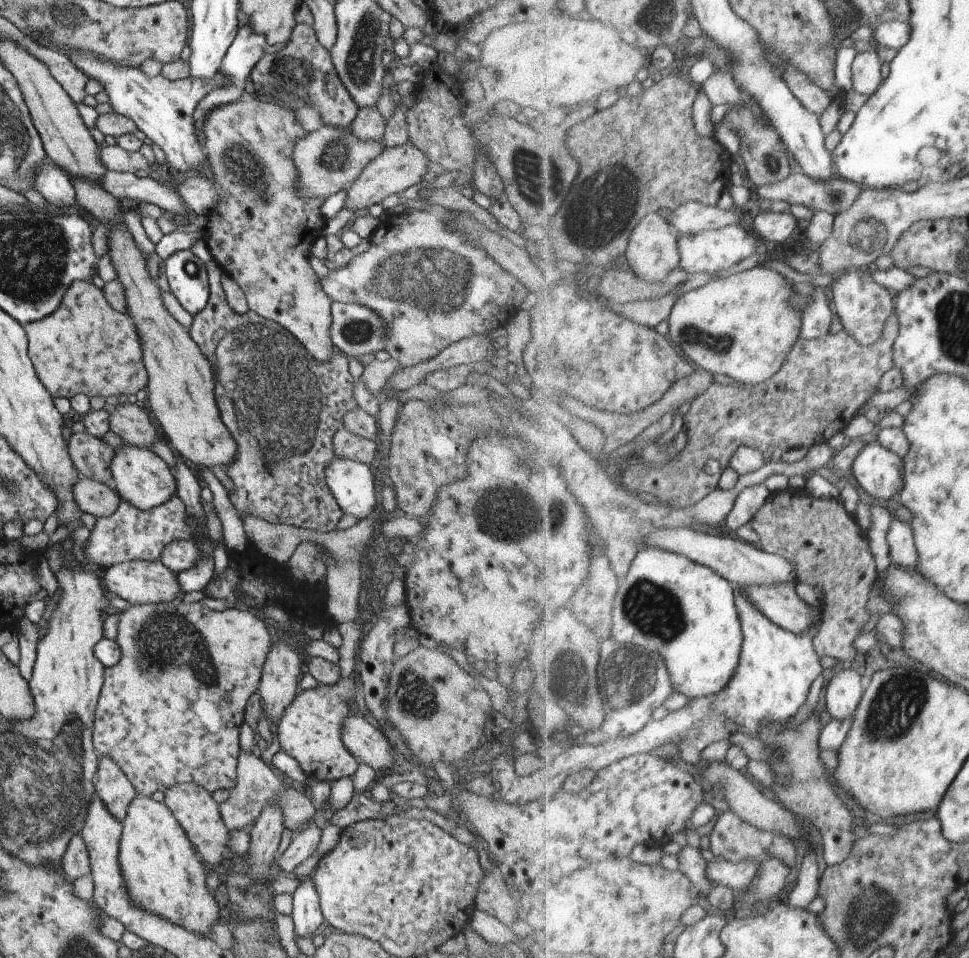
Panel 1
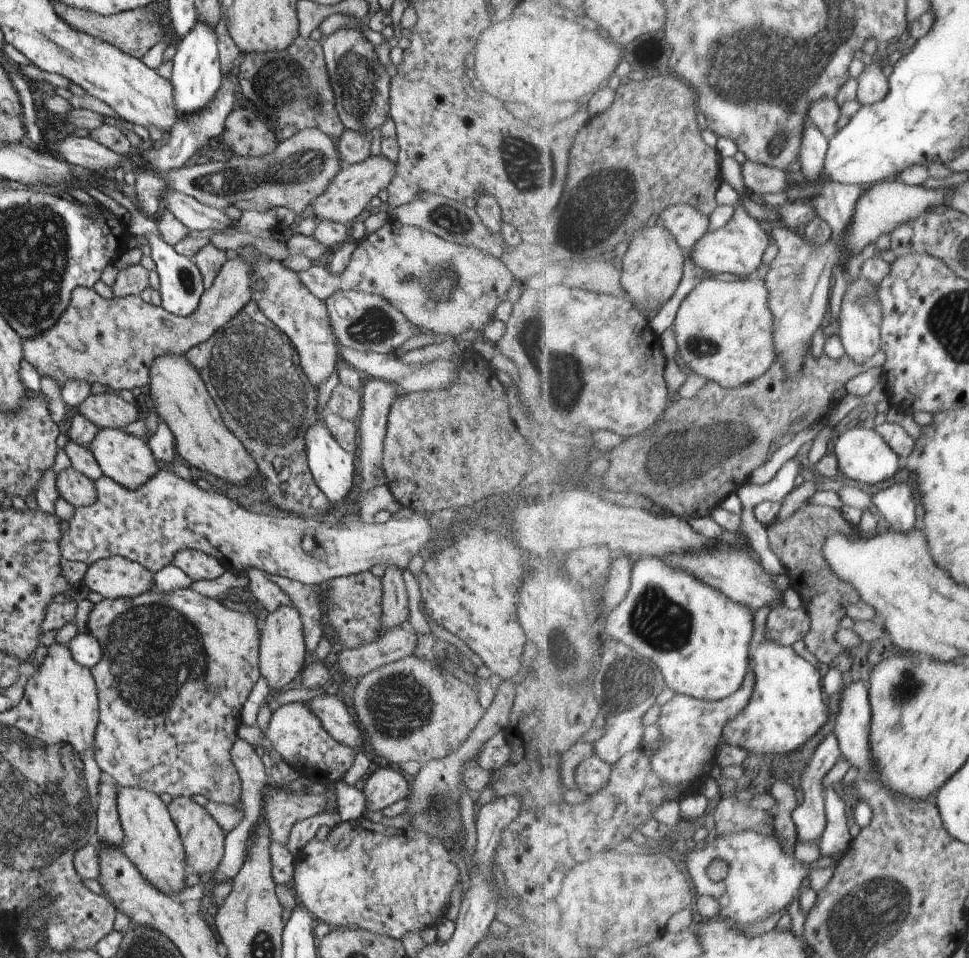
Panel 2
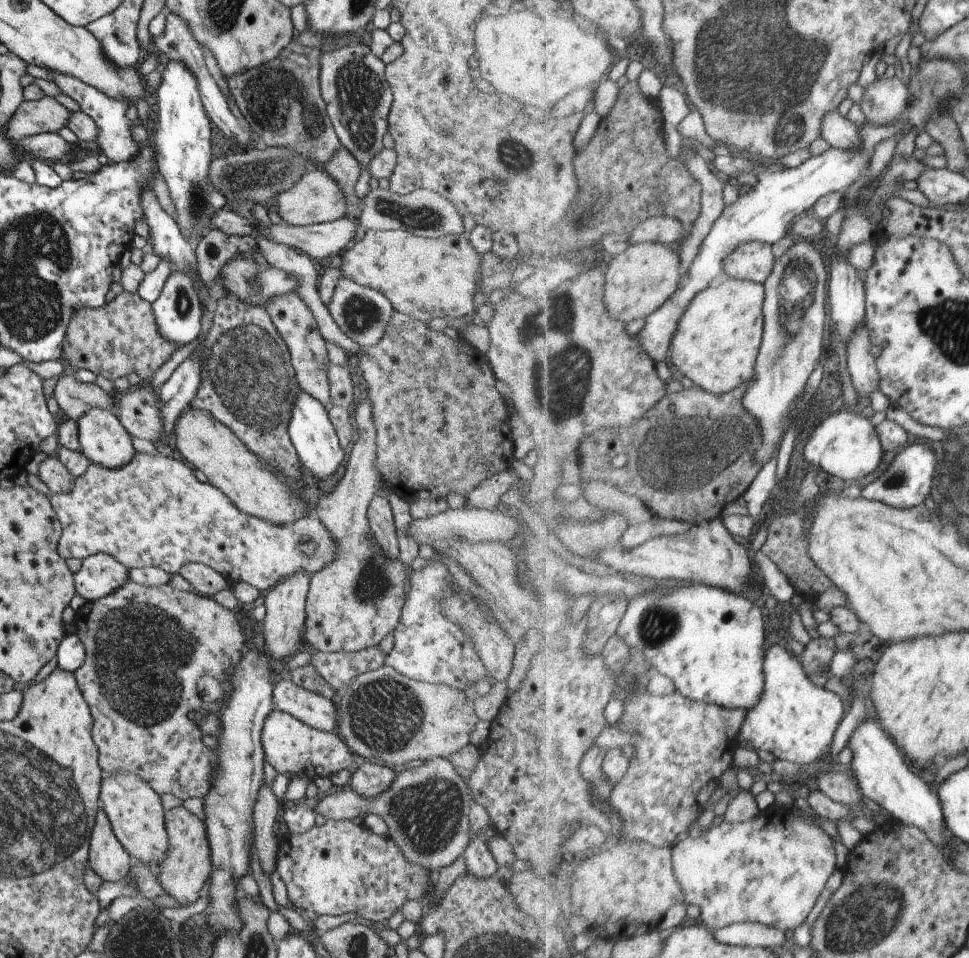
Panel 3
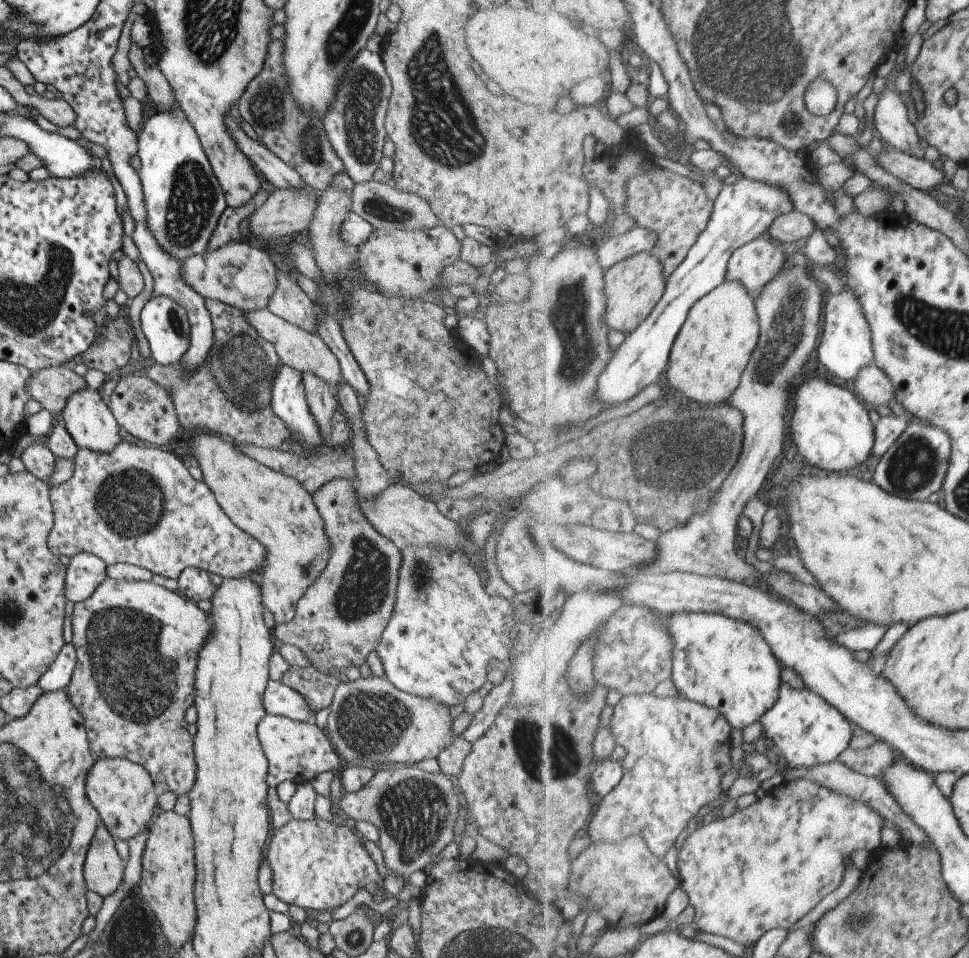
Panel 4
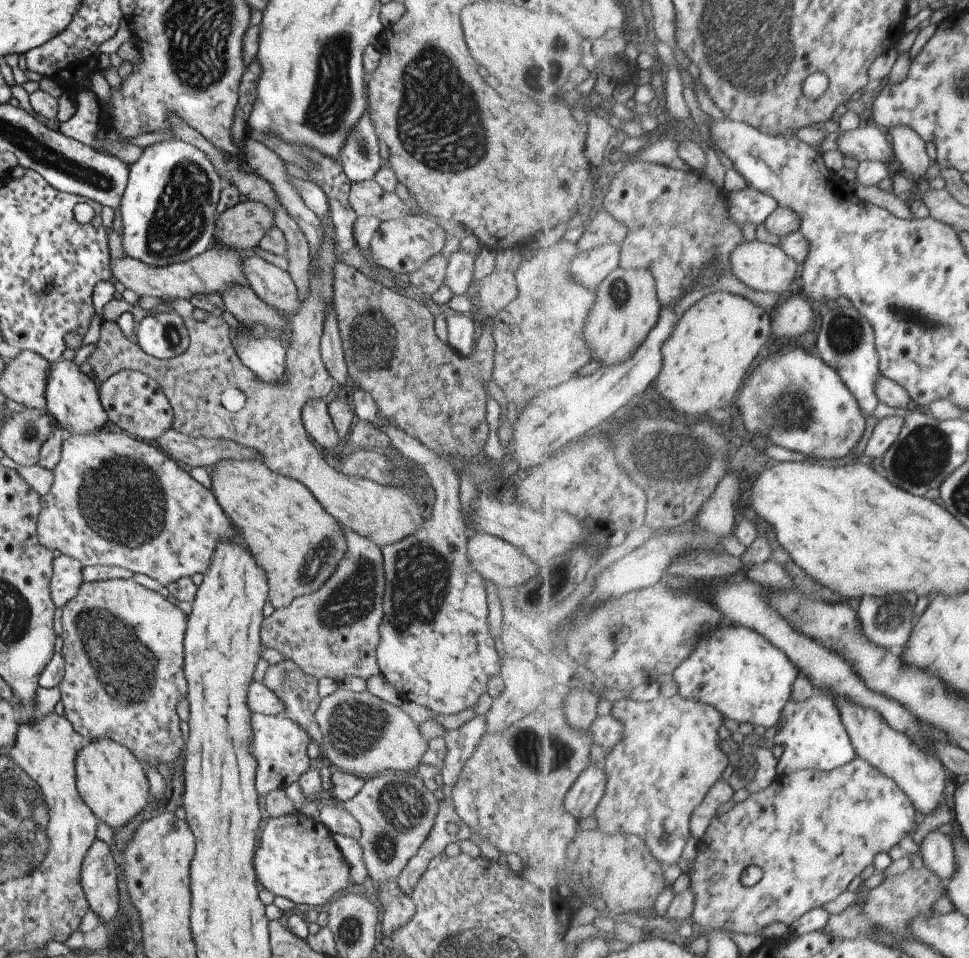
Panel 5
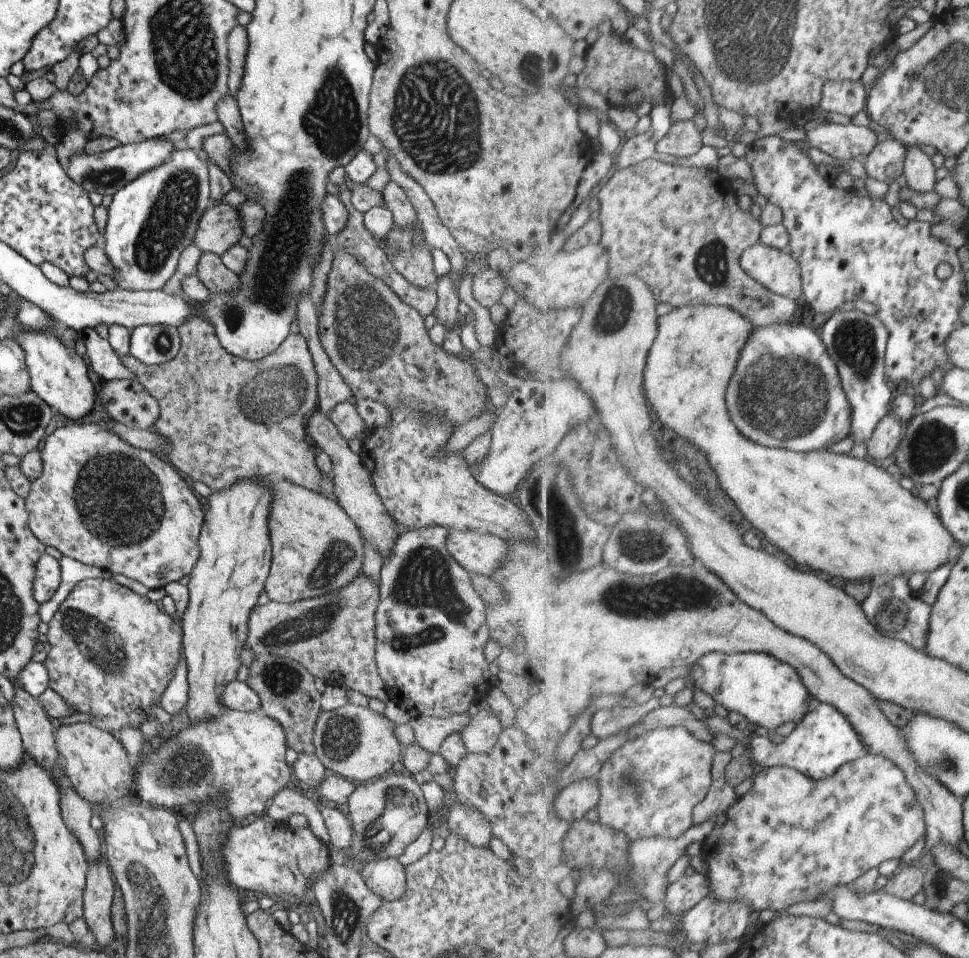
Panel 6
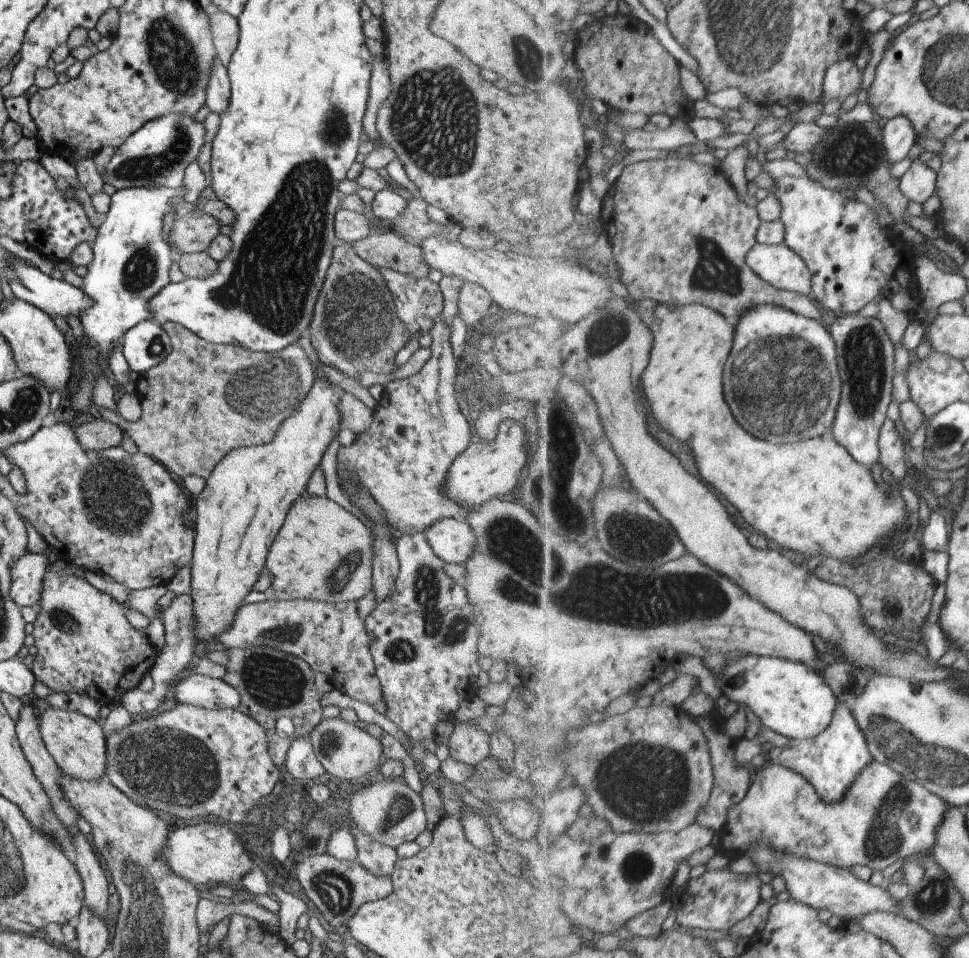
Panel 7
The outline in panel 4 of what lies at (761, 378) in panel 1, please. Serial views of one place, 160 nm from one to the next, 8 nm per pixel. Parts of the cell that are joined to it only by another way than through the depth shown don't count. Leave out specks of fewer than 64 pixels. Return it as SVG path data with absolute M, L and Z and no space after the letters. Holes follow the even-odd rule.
M727 280L693 305L673 345L666 372L669 384L682 400L724 404L740 386L759 342L756 299L742 282Z

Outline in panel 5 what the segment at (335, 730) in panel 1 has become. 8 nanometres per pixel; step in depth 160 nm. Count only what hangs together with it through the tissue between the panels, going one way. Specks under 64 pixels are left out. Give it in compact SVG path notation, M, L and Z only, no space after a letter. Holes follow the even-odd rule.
M252 713L249 716L249 730L251 730L249 752L257 762L253 782L259 802L264 800L265 794L277 789L284 790L289 784L296 782L305 770L315 766L314 760L310 761L307 757L309 736L295 722L291 722L284 713L275 715Z

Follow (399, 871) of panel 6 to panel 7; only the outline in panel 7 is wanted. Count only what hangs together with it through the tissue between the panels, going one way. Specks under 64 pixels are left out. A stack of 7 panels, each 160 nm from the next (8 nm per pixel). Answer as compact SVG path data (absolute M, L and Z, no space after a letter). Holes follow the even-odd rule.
M351 826L351 833L355 837L356 861L372 875L392 879L398 858L396 849L372 841L355 826Z

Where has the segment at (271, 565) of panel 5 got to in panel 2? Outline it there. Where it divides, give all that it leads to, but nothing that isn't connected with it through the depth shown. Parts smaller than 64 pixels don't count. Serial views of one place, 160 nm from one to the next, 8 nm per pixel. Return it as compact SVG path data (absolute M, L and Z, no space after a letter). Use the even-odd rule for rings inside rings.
M167 353L155 357L148 370L150 396L153 410L159 420L171 431L174 450L190 466L209 472L217 478L228 480L229 484L243 484L255 474L255 462L235 435L223 424L213 399L207 392L204 380L185 355ZM282 606L275 612L265 613L261 620L258 646L258 671L269 690L277 693L301 672L306 646L304 645L300 614L293 607Z

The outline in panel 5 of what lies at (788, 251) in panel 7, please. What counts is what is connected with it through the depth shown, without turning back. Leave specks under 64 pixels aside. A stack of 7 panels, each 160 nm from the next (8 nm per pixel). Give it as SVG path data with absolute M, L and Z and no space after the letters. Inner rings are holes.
M756 240L744 241L737 245L731 253L730 265L732 274L746 286L753 290L761 292L767 290L778 292L778 294L785 292L785 290L795 291L793 278L801 273L801 266L783 248Z

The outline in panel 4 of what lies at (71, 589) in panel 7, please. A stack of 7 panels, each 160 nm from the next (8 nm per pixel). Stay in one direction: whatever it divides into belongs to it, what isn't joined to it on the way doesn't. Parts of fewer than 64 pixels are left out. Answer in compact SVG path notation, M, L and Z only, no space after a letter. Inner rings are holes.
M107 578L95 588L89 598L74 604L71 615L72 639L70 642L76 648L76 663L70 681L66 684L66 691L71 704L81 715L91 752L99 759L127 759L142 766L150 776L157 794L173 792L177 797L185 796L191 790L193 778L195 778L195 761L193 760L193 750L191 750L191 736L185 732L186 720L184 714L187 708L194 704L194 674L197 654L208 640L212 630L210 614L199 609L195 604L195 601L181 596L179 592L165 589L150 580L122 581Z

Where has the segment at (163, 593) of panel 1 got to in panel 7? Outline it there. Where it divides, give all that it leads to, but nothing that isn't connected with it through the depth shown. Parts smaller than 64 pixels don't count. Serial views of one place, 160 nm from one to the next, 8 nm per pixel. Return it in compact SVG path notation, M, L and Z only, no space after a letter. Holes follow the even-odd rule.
M27 553L11 567L9 594L20 607L34 605L40 599L47 559L43 553Z

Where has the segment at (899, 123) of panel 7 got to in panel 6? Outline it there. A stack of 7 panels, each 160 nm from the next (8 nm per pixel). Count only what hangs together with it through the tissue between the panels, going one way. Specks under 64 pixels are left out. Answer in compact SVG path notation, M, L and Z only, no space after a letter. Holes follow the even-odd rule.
M895 138L880 142L875 150L862 160L866 174L884 183L897 180L904 174L906 148Z

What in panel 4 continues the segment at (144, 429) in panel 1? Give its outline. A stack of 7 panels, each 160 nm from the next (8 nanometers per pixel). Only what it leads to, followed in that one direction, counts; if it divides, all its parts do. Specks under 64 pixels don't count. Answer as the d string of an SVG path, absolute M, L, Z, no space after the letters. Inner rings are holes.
M63 365L34 371L26 389L41 407L57 418L65 408L67 399L87 388L82 376Z

